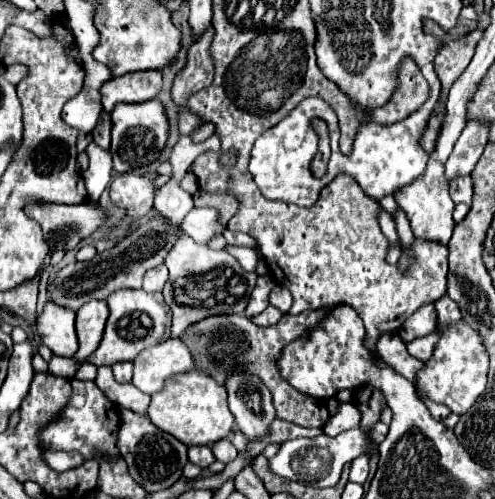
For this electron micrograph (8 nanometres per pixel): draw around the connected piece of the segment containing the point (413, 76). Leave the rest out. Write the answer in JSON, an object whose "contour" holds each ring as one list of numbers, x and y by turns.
{"contour":[[403,62,399,72,399,90,395,92,395,98,387,102,387,106,381,106,377,110,367,112,367,120,379,122,379,124,395,124,399,120,405,120,415,110,419,110,429,98,429,84,421,76,419,70,415,70,413,62]]}

